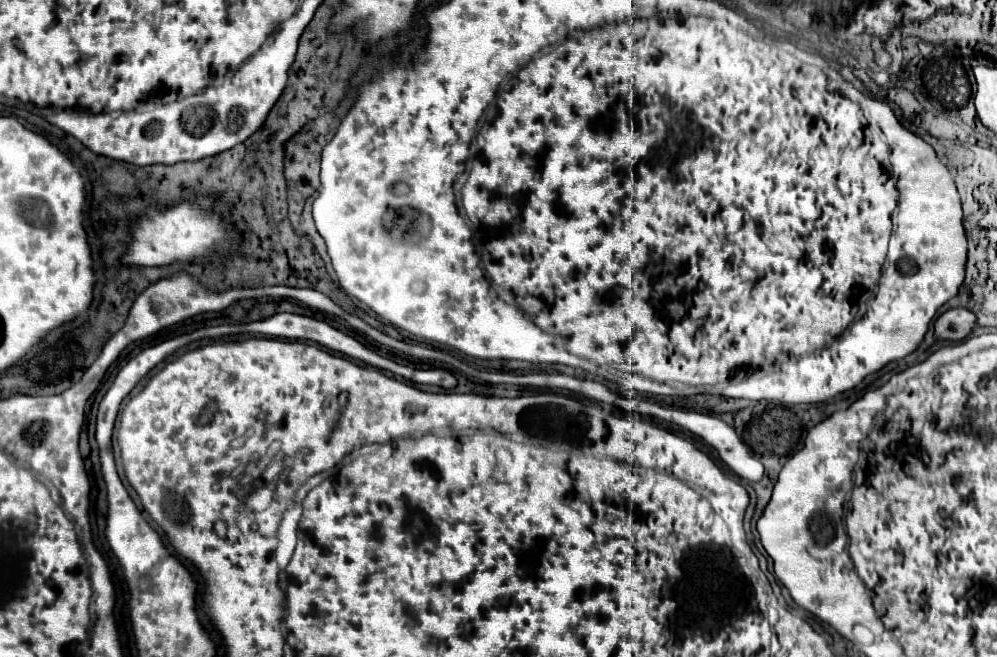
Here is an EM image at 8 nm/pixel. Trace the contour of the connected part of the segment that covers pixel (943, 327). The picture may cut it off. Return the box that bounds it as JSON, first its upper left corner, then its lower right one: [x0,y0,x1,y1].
[935,308,975,342]

